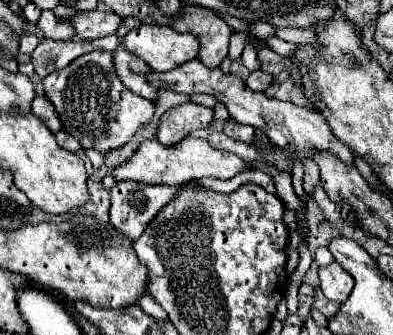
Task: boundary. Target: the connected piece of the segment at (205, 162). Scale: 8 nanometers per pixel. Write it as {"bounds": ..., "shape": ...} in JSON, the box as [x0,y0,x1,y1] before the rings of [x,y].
{"bounds":[112,136,250,186],"shape":[[[186,136],[180,144],[174,146],[162,146],[158,140],[144,140],[138,150],[124,160],[118,168],[112,170],[112,176],[116,180],[140,180],[140,182],[148,182],[148,184],[168,184],[168,186],[180,186],[192,180],[200,180],[204,176],[212,176],[212,178],[232,178],[238,172],[246,170],[250,162],[240,160],[238,156],[232,156],[230,152],[212,148],[208,144],[208,140],[204,138],[194,138],[194,136]]]}

